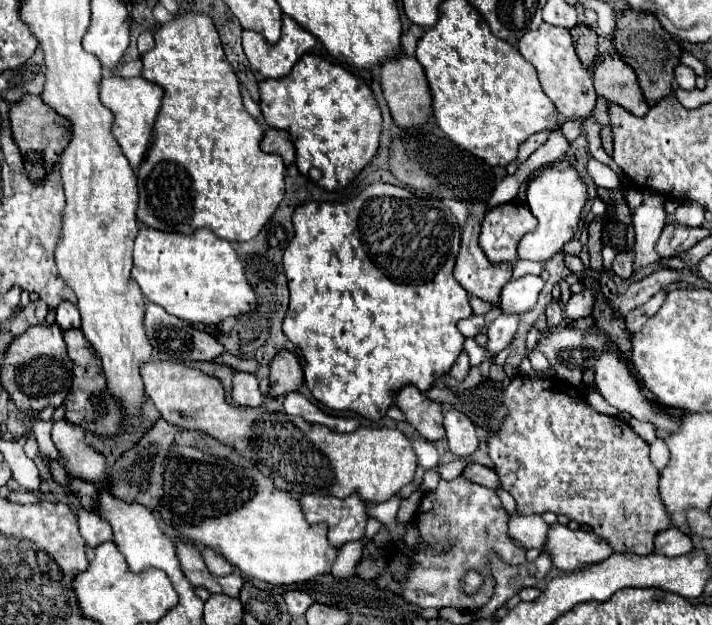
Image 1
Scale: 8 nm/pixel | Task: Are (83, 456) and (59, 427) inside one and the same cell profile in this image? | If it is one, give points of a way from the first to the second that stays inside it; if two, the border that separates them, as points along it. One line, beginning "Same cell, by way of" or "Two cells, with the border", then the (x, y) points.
Same cell, by way of (68, 443)

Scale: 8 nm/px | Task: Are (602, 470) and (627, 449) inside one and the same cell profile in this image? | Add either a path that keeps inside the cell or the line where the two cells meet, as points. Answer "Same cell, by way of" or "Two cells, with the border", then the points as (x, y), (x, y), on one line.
Same cell, by way of (612, 454)

